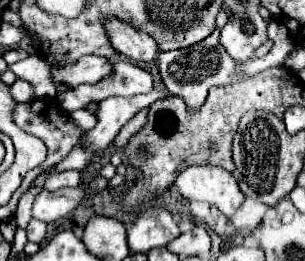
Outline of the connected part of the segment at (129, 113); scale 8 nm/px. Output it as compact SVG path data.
M153 89L153 91L149 91L149 93L135 95L135 97L109 97L109 99L103 99L103 101L99 103L99 111L97 111L97 125L81 137L79 145L73 147L71 153L69 153L63 161L59 161L59 163L55 165L55 171L67 171L67 169L85 171L99 155L103 155L103 151L105 151L105 149L113 143L113 139L117 137L119 129L121 129L131 117L135 117L143 107L149 107L151 103L155 103L155 101L159 101L159 99L165 99L165 97L169 97L169 91L167 91L167 89L163 89L163 91L161 91L161 89Z

